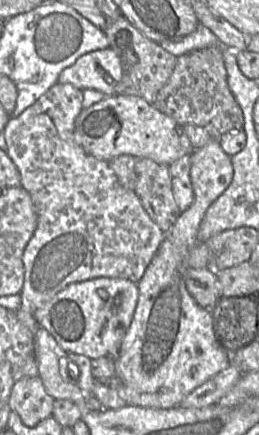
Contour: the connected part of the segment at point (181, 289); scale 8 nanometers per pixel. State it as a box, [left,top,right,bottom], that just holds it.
[115,139,233,409]

